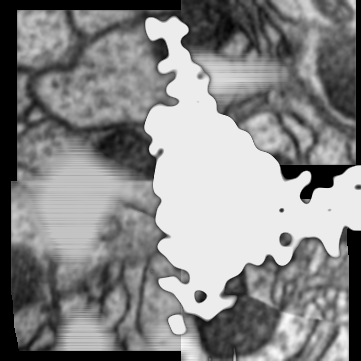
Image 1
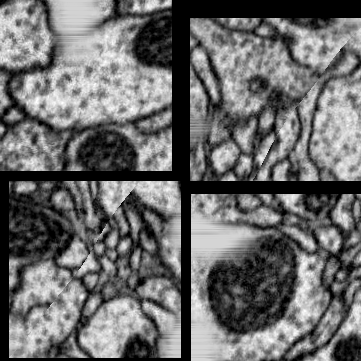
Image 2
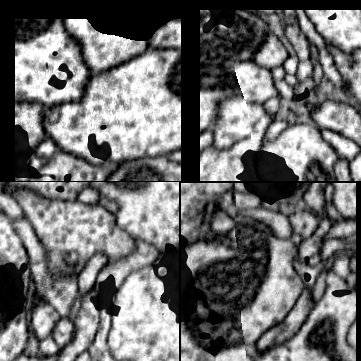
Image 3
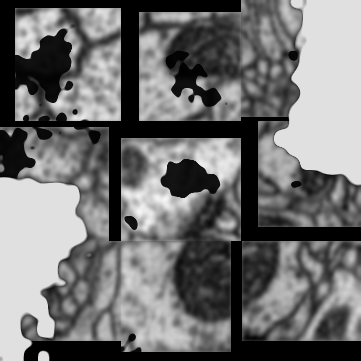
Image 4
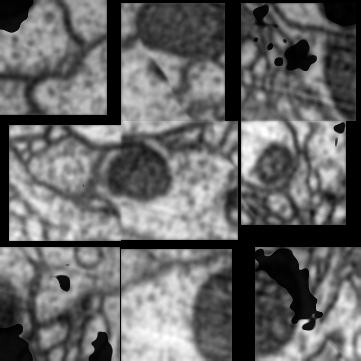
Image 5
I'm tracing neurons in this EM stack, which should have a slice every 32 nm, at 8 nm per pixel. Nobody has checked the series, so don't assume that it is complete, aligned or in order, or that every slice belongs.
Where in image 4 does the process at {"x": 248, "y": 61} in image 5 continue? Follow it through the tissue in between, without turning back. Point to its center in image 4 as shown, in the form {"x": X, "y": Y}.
{"x": 241, "y": 55}

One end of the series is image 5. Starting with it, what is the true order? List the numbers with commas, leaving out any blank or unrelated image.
5, 1, 2, 3, 4

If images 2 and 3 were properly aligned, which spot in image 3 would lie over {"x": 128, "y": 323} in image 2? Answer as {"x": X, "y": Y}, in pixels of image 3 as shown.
{"x": 308, "y": 152}

